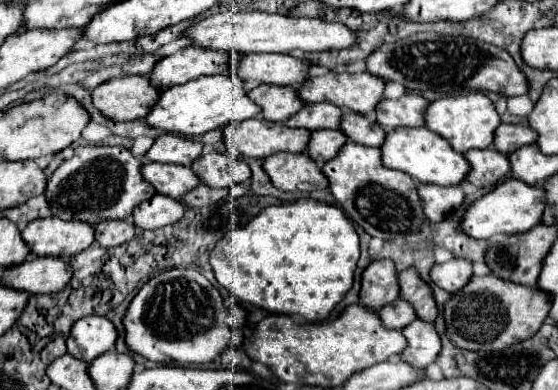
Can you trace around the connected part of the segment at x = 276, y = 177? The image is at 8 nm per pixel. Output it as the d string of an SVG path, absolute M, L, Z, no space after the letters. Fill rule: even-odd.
M305 152L273 154L265 158L263 170L269 174L271 182L279 190L287 190L287 192L313 192L329 186L327 176L321 172L315 160Z

